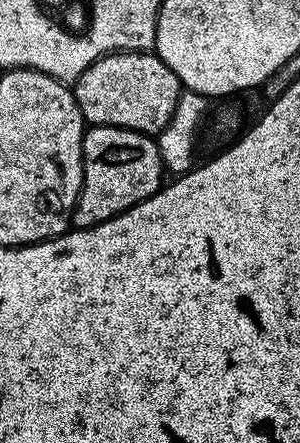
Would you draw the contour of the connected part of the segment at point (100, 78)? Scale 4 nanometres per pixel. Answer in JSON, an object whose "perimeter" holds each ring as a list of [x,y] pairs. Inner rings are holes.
{"perimeter":[[[154,52],[105,54],[72,83],[72,89],[83,119],[90,126],[119,126],[147,136],[156,136],[166,127],[168,120],[172,120],[172,112],[176,112],[178,97],[184,93],[176,72],[172,72],[172,68],[168,68],[168,64],[164,64],[164,60]]]}

